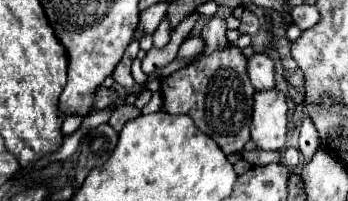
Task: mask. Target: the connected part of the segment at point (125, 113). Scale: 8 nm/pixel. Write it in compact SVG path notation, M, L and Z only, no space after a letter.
M120 105L120 107L114 109L108 123L114 127L114 131L120 131L128 119L134 119L138 115L140 115L140 109L136 109L134 105Z

